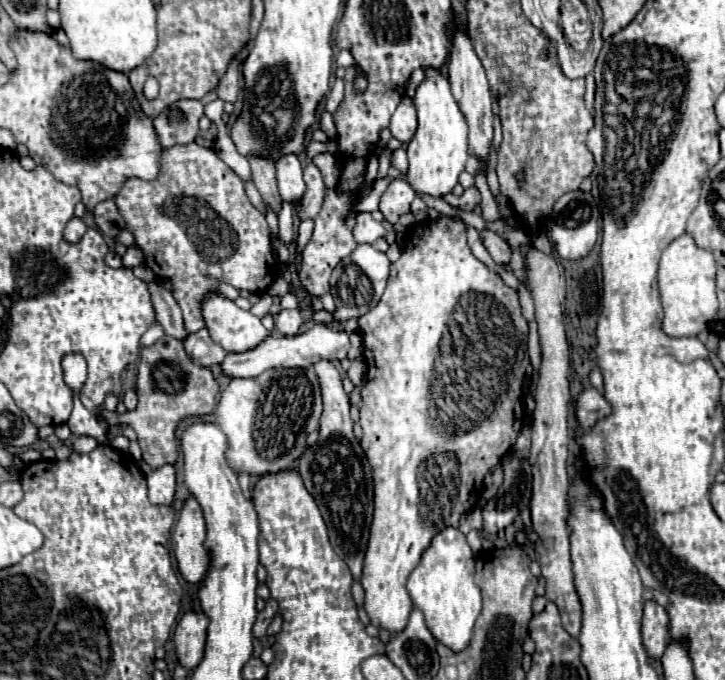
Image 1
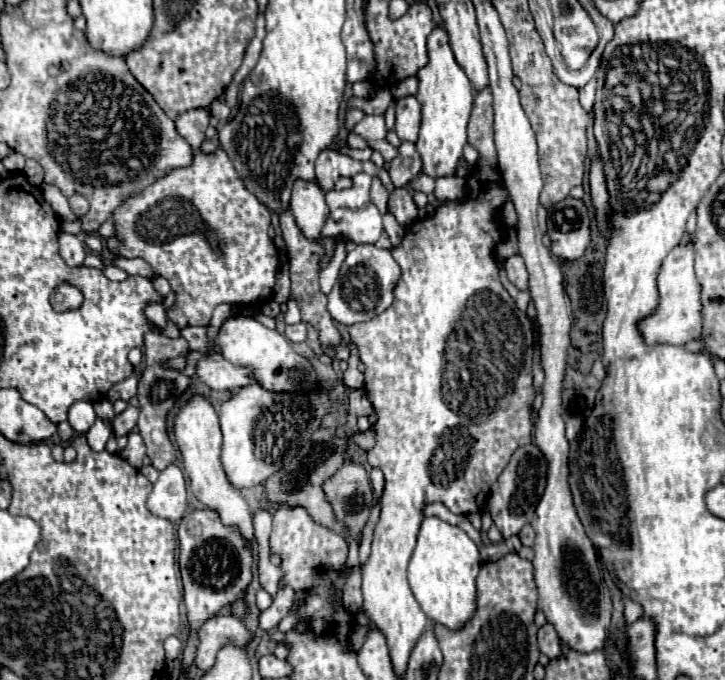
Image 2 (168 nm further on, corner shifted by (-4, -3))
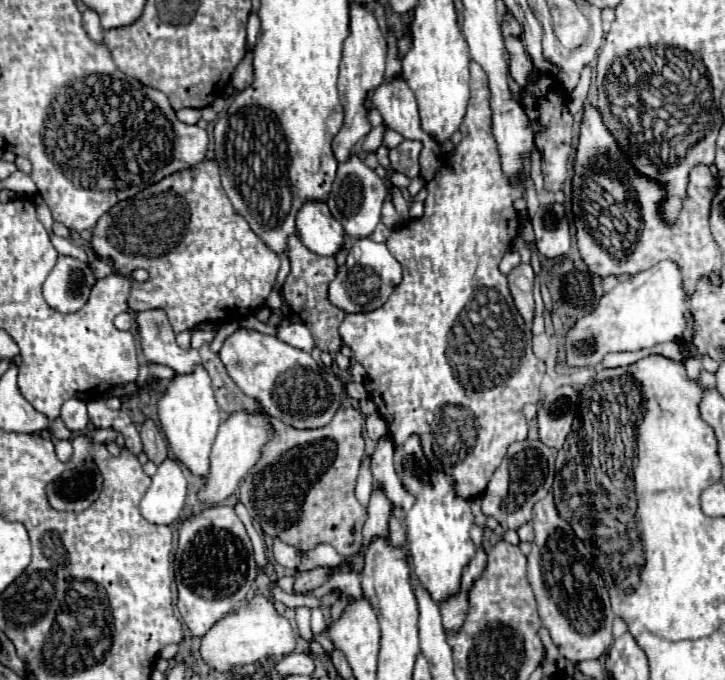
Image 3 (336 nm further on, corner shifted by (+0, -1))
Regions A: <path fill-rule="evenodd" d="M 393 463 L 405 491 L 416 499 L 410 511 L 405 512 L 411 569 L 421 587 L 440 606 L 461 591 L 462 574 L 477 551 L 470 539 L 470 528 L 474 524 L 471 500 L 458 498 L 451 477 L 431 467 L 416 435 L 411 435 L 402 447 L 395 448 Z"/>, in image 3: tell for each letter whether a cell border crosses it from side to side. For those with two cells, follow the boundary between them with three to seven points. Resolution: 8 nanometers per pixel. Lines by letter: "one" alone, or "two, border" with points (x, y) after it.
A: one

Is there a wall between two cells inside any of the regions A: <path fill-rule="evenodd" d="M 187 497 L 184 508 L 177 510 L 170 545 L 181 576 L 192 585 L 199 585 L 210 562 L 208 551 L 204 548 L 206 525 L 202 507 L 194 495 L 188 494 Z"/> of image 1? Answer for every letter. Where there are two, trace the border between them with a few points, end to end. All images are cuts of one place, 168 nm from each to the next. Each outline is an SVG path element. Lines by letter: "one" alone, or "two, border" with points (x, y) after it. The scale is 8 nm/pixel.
A: one

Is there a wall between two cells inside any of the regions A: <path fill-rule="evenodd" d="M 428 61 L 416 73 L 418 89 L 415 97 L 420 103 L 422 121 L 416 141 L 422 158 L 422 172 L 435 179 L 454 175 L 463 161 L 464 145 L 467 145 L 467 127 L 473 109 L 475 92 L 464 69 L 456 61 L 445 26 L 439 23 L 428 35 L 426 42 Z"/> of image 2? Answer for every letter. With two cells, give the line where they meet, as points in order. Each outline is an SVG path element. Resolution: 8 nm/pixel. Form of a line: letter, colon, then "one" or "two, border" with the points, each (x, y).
A: one

